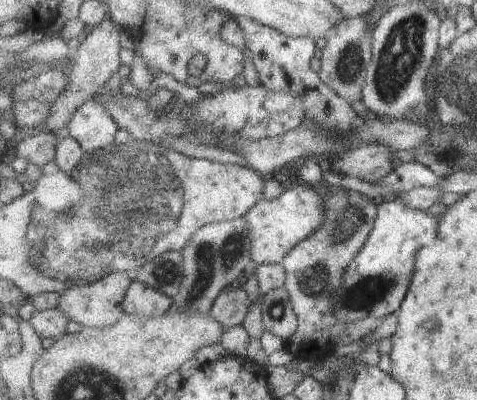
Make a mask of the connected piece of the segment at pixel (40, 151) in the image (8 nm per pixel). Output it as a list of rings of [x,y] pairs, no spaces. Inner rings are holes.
[[[47,131],[40,132],[37,135],[26,137],[18,146],[18,155],[25,157],[31,163],[39,166],[47,166],[51,160],[57,158],[57,148],[63,139],[57,136],[57,133]]]

